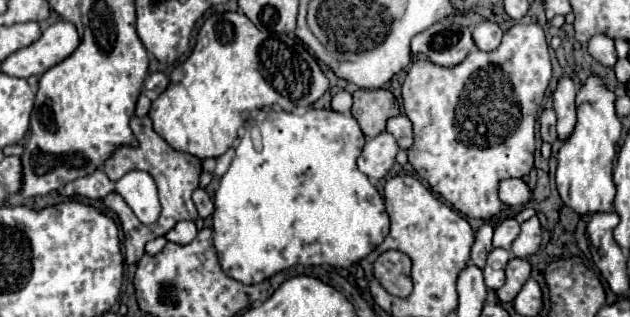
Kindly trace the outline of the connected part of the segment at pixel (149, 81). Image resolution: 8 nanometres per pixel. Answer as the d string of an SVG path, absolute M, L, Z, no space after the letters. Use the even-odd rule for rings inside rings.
M154 72L144 80L144 88L146 90L154 90L156 94L160 94L164 88L168 86L168 78L162 72Z

